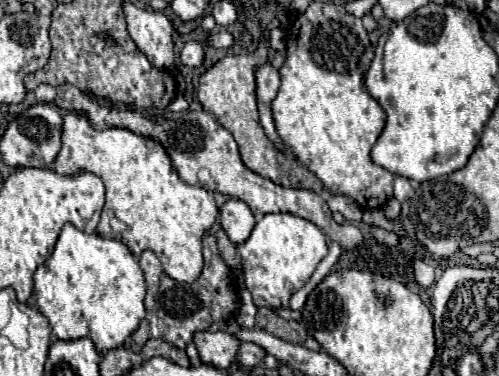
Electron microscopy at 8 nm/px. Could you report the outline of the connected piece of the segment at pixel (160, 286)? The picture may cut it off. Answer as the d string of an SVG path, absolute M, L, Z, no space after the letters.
M206 232L202 236L202 254L204 260L210 260L210 264L204 264L204 270L200 278L192 284L176 282L168 276L164 276L162 262L156 258L154 252L146 250L140 256L140 268L144 272L146 280L146 318L142 320L140 328L132 334L132 350L140 352L146 340L150 338L162 338L176 348L186 348L186 344L192 340L194 332L208 330L212 324L220 320L230 320L236 314L236 290L230 280L230 268L224 264L224 260L218 254L216 248L216 236Z

